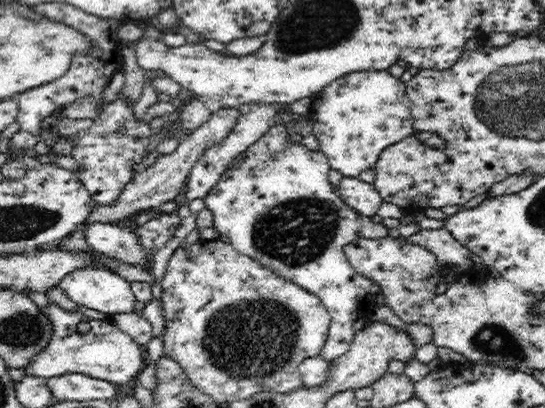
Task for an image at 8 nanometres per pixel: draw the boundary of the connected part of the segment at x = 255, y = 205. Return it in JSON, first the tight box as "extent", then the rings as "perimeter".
{"extent":[204,124,388,362],"perimeter":[[[281,124],[267,129],[255,144],[247,147],[249,153],[247,159],[241,163],[241,169],[227,171],[220,176],[221,181],[204,198],[205,207],[211,210],[214,227],[220,236],[227,237],[235,250],[257,260],[267,269],[292,281],[323,302],[331,321],[320,356],[332,362],[349,351],[355,334],[371,322],[370,317],[378,307],[375,298],[379,295],[379,286],[354,270],[343,247],[357,239],[379,239],[387,236],[388,229],[382,223],[373,222],[371,217],[362,216],[345,204],[329,182],[329,171],[332,168],[326,155],[323,152],[309,151],[303,145],[291,145],[287,139],[289,134]]]}

